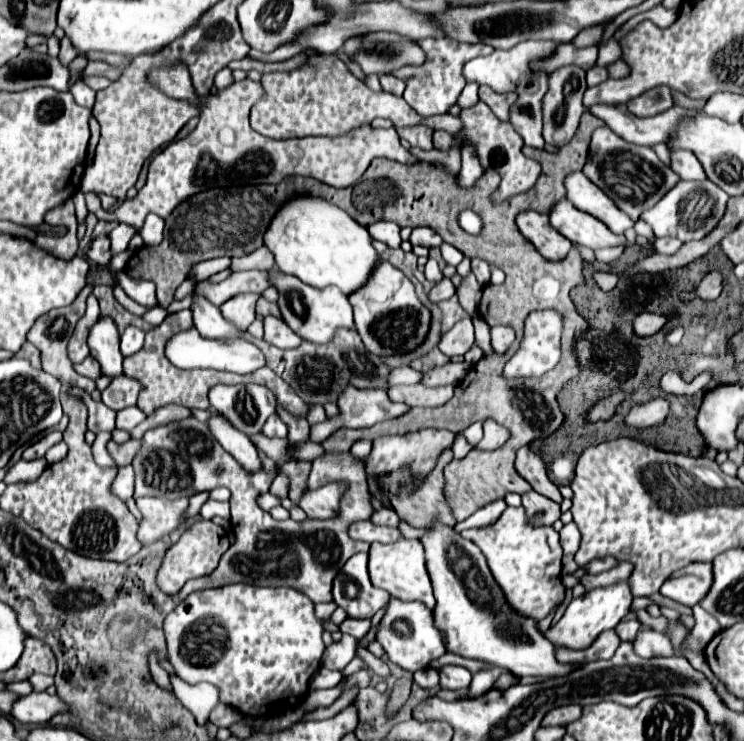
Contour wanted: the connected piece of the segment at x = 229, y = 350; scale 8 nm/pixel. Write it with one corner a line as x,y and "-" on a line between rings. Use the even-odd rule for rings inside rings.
184,330
176,334
174,338
170,338
170,342
166,344
166,354
168,354
168,360
178,368
214,368
214,370
228,370
236,374
252,374
266,366
266,356
256,344
248,340
214,342
214,340
202,338
198,330

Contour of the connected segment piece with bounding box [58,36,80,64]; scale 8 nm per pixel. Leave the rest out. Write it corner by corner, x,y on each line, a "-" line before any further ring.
64,36
64,38
60,40
60,54
58,54
58,58
62,58
62,62
70,64
78,54
80,54
80,52
78,52
76,46
72,44
72,40
70,40
68,36

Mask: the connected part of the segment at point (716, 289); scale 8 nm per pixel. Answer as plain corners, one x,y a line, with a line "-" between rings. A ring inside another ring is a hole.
710,272
702,282
700,282
700,286
696,288
696,296
698,298
702,298
702,300
716,300
718,296
720,296
720,292
722,292
722,276
718,274
718,272

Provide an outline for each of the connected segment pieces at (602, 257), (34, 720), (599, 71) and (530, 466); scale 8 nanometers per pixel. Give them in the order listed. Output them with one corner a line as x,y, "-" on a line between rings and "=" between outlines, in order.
618,246
618,248
606,248
606,250
598,250
596,252
596,258
598,262
604,262
604,264
612,264
616,262
624,252
624,246
=
32,692
28,696
20,696
12,704
12,716
24,724
46,724
54,714
66,710
66,704
58,702
56,696
46,692
=
598,66
590,68
588,74
586,74
586,82
588,82
588,86
600,84
600,82
604,82
606,78
608,78
608,70
606,70
606,68
598,68
=
524,446
518,450
518,474
522,474
522,478
526,478
538,494
542,494
554,502
562,502
562,496
560,496
556,484
552,484
546,474
542,458
536,452
532,452
530,446

